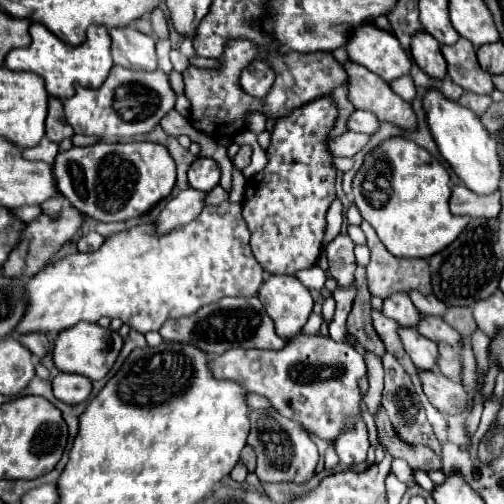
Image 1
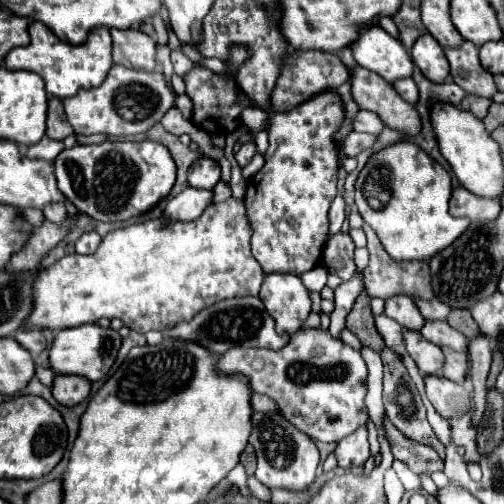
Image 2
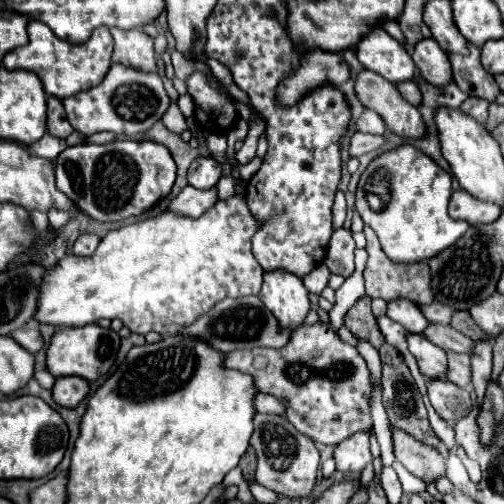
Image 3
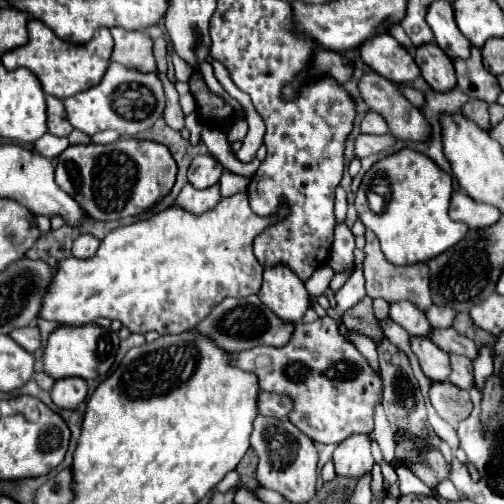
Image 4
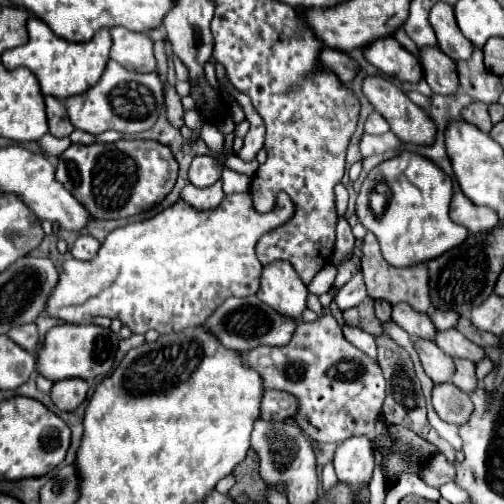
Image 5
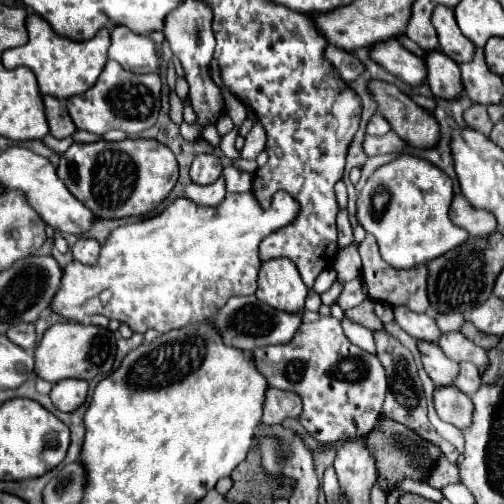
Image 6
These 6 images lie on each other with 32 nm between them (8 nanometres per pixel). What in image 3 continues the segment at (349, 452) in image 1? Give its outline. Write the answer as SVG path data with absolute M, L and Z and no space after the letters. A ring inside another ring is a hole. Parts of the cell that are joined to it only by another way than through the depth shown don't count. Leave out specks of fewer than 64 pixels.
M356 432L342 440L334 450L334 458L340 472L362 472L364 466L372 462L368 432Z

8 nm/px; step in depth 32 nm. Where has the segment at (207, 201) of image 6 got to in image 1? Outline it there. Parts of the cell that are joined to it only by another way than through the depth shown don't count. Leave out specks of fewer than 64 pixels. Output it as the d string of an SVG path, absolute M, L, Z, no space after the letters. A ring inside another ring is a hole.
M194 188L182 190L176 198L172 198L166 204L166 208L154 220L154 232L168 234L178 226L190 224L204 208L204 196L206 196L206 192L196 192Z

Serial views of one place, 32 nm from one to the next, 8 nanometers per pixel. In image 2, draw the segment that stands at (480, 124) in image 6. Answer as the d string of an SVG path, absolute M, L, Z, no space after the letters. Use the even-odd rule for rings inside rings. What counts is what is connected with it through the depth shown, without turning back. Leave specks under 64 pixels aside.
M466 94L464 98L462 98L462 102L460 102L460 108L466 108L466 110L470 110L476 118L484 118L486 116L486 112L488 112L488 106L492 104L492 100L490 98L482 98L482 96L472 96L472 94Z

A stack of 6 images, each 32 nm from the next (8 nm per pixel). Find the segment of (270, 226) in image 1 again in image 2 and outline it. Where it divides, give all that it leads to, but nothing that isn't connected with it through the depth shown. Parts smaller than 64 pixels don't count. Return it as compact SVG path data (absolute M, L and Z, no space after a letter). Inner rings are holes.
M322 92L290 112L270 112L270 146L264 168L248 180L246 216L252 228L252 254L266 274L302 274L318 266L328 234L328 210L336 198L338 152L334 132L344 118L340 98Z

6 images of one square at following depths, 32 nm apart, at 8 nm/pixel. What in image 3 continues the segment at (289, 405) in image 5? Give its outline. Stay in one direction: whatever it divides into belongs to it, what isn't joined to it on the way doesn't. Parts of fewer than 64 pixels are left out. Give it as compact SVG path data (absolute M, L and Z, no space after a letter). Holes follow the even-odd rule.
M256 394L254 408L256 408L256 412L264 412L264 414L278 414L278 416L284 414L284 402L280 402L268 394Z

